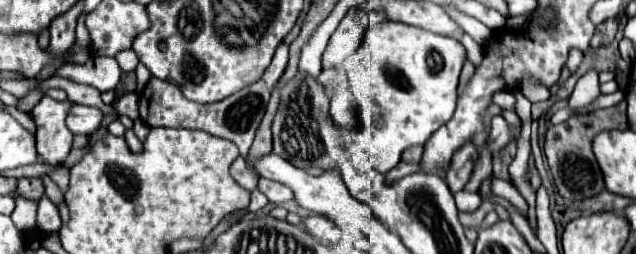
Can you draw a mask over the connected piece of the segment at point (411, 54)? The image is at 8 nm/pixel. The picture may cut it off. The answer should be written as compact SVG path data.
M380 22L368 26L358 52L354 52L342 64L342 68L348 74L352 94L358 98L358 106L362 112L362 136L366 136L364 150L378 172L390 172L400 162L400 156L406 148L426 144L426 140L450 120L456 110L456 86L464 60L466 48L454 38L440 36L424 28L406 26L402 22Z

